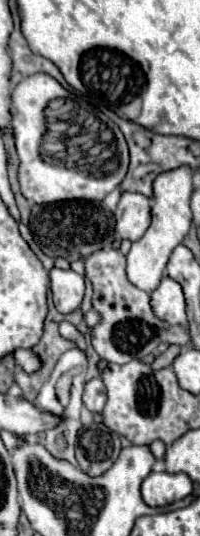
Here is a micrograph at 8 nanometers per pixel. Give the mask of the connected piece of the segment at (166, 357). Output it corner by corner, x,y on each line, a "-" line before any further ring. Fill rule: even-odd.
169,345
169,349
167,351
163,351
155,361
153,361
153,369
163,369
163,367
169,367
173,361
175,361
175,357
179,355
179,351
181,351
181,347
179,345

